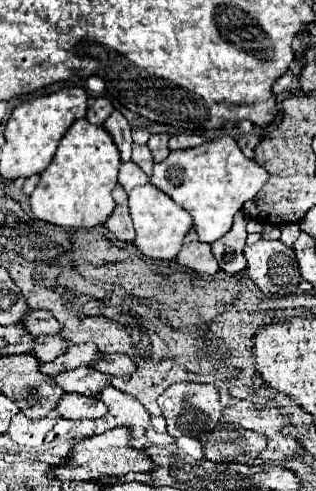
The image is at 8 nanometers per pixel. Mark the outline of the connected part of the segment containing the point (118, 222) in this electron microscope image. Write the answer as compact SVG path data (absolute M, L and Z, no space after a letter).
M119 185L113 189L113 199L115 199L117 207L111 213L111 217L107 219L105 227L107 227L107 231L111 231L115 235L115 239L119 239L123 243L133 243L135 231L133 231L133 221L131 221L129 209L127 209L127 193Z

